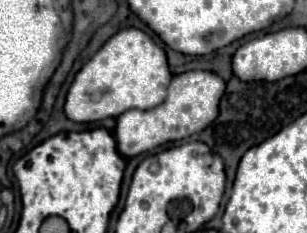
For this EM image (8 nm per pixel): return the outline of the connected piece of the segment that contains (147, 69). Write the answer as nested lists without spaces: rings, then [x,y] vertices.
[[[126,28],[114,34],[76,74],[64,112],[74,122],[96,122],[116,118],[132,108],[150,110],[164,102],[170,78],[166,52],[144,30]]]

